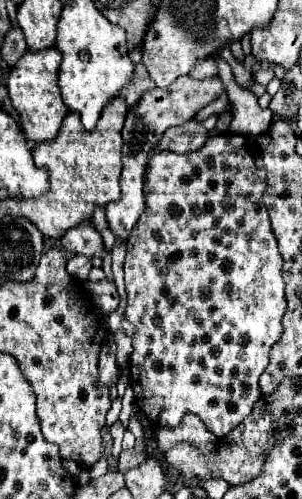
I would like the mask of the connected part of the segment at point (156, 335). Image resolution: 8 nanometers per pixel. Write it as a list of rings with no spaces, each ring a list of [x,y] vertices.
[[[222,133],[218,137],[210,137],[206,145],[192,153],[172,153],[172,151],[160,151],[152,155],[148,171],[144,173],[144,197],[146,207],[130,231],[130,237],[126,241],[126,261],[124,261],[124,279],[126,279],[126,293],[128,293],[128,305],[126,305],[126,319],[134,325],[134,349],[130,355],[130,377],[132,377],[132,389],[134,389],[134,401],[138,411],[158,429],[166,427],[178,427],[182,417],[186,413],[194,413],[202,419],[206,429],[210,429],[216,437],[224,437],[230,433],[236,425],[242,423],[246,415],[250,415],[250,409],[254,401],[260,397],[258,377],[262,375],[262,369],[266,369],[270,347],[278,341],[278,335],[282,333],[282,317],[286,311],[286,299],[284,299],[284,281],[282,281],[282,257],[276,247],[276,237],[270,227],[268,211],[264,207],[262,195],[266,191],[266,169],[262,165],[262,153],[258,143],[252,137],[236,135],[236,133]]]

